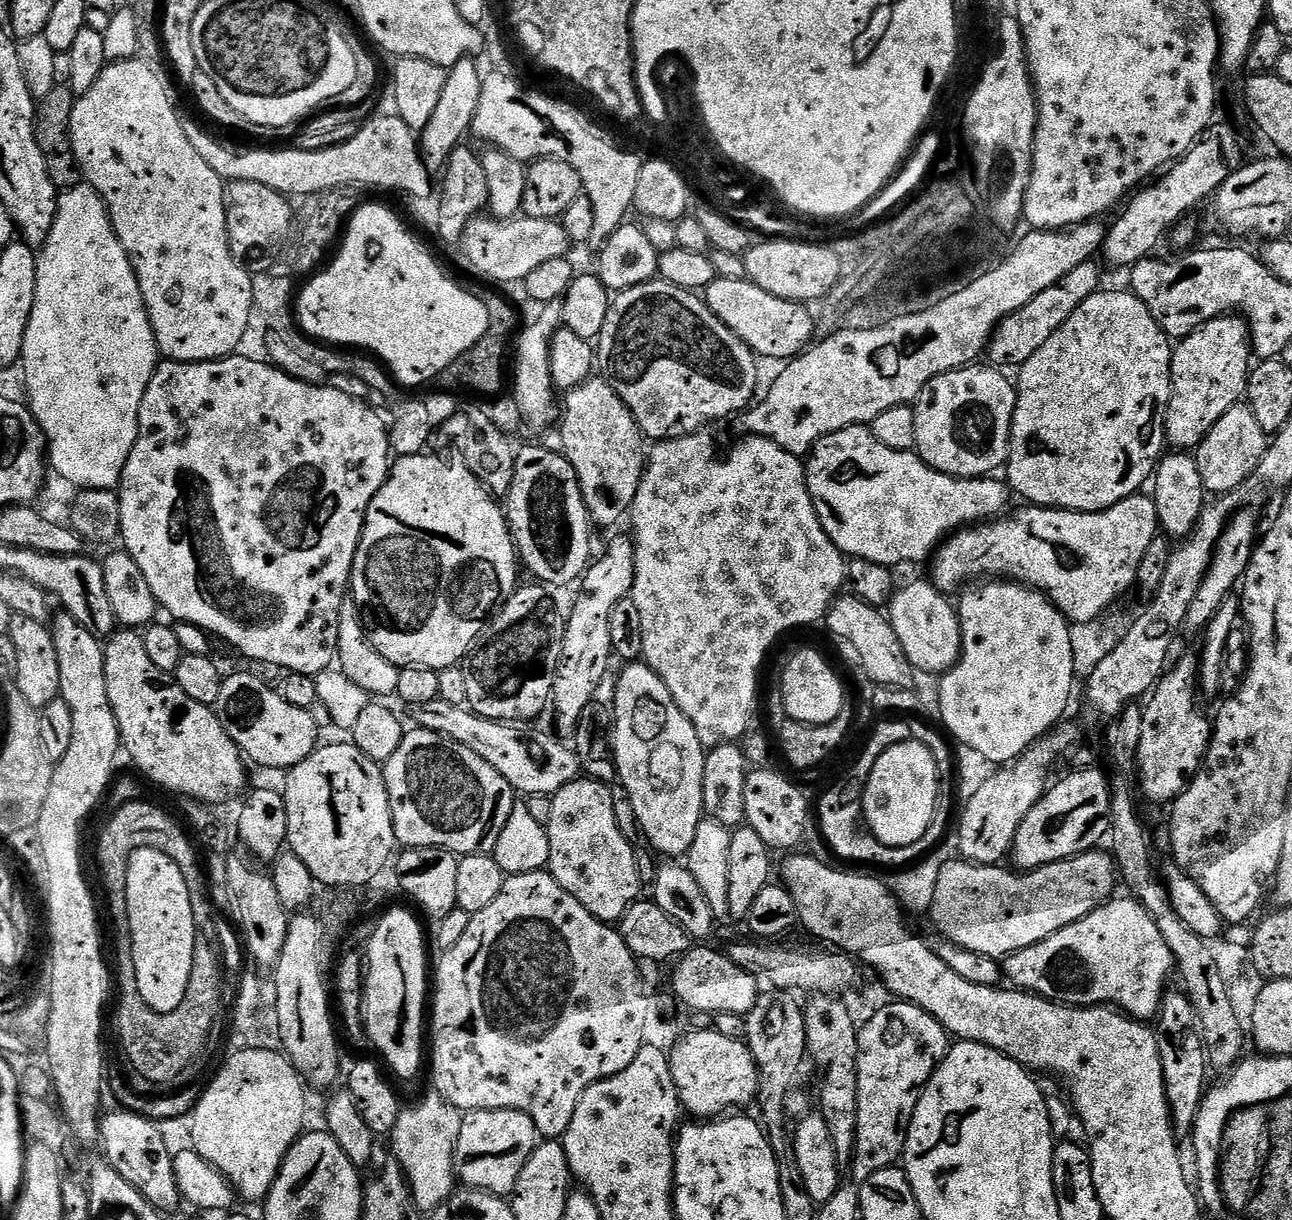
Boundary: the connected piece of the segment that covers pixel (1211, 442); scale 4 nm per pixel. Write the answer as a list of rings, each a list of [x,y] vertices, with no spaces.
[[[1237,406],[1222,414],[1222,418],[1218,418],[1210,434],[1206,434],[1206,438],[1194,452],[1205,493],[1223,494],[1245,487],[1262,462],[1269,443],[1269,433],[1264,432],[1262,426],[1258,426],[1258,418],[1254,418],[1251,408]]]

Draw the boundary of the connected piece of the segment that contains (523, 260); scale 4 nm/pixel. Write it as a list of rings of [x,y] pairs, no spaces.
[[[479,216],[465,230],[463,244],[469,262],[497,284],[524,281],[531,271],[543,263],[550,262],[551,259],[566,258],[568,250],[572,248],[561,221],[530,219],[525,216],[504,221],[493,216]]]

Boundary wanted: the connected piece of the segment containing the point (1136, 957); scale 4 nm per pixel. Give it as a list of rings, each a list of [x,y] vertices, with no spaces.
[[[1133,898],[1116,899],[1109,899],[1078,922],[1058,930],[1050,938],[1003,957],[1002,971],[1007,983],[1013,989],[1030,992],[1043,1000],[1053,1000],[1055,1004],[1066,1004],[1070,1008],[1111,1006],[1134,1020],[1151,1021],[1159,1013],[1160,1004],[1169,987],[1168,979],[1174,976],[1177,967],[1176,960],[1155,925],[1154,918],[1140,901]]]

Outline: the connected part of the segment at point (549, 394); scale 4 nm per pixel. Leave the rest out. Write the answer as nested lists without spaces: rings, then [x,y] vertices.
[[[555,300],[553,304],[545,304],[544,313],[537,320],[531,321],[528,329],[519,333],[514,344],[514,360],[516,356],[516,400],[520,403],[520,412],[524,415],[524,420],[532,428],[548,430],[557,423],[558,420],[558,395],[551,378],[551,342],[557,329],[561,327],[563,321],[563,300]]]

